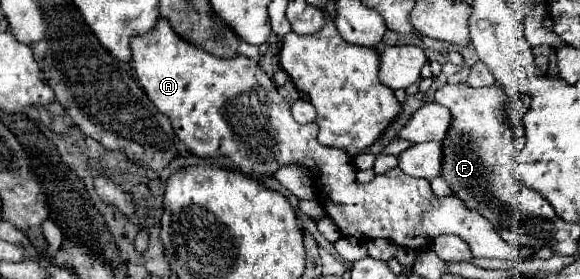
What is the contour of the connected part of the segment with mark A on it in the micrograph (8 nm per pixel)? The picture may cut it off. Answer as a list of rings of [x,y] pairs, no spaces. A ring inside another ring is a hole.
[[[162,16],[152,32],[134,36],[130,48],[132,66],[144,92],[154,106],[168,116],[174,134],[194,154],[230,156],[236,168],[248,174],[272,174],[290,162],[306,166],[318,176],[318,198],[328,216],[336,222],[340,234],[358,240],[386,238],[412,250],[428,248],[440,234],[456,234],[470,246],[474,258],[522,258],[520,246],[504,242],[488,220],[464,208],[456,196],[432,196],[430,184],[424,178],[412,178],[400,172],[400,168],[392,168],[386,174],[378,174],[368,184],[356,182],[352,158],[340,148],[318,144],[318,124],[298,124],[274,82],[248,56],[212,56],[204,52],[204,48],[176,36],[172,24]]]

